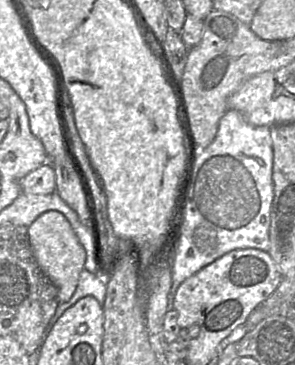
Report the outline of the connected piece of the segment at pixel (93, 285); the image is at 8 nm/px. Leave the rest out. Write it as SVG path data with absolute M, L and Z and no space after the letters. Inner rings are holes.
M85 268L79 275L79 280L75 292L72 297L63 303L59 303L55 314L49 321L43 335L43 341L50 333L52 327L61 317L61 315L71 306L73 306L80 298L85 296L93 296L97 301L103 305L107 291L106 279L101 277L99 274L89 272Z

